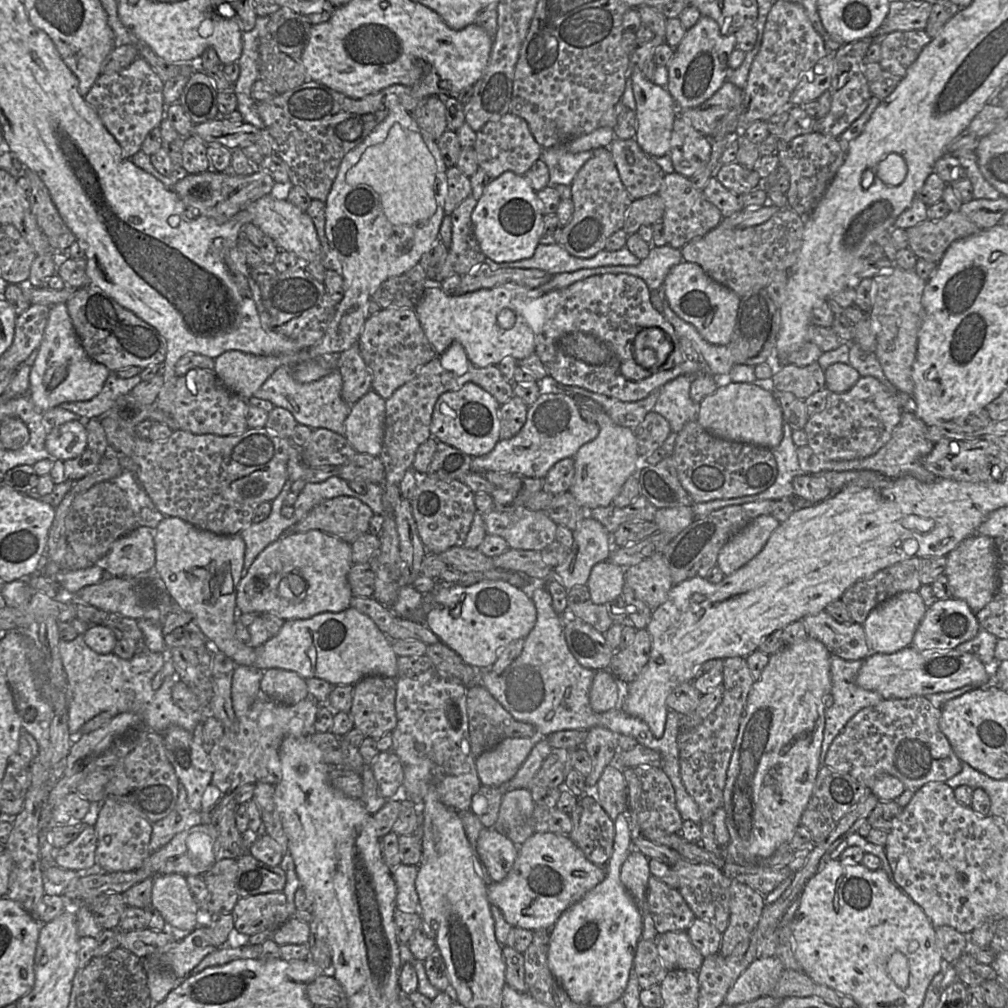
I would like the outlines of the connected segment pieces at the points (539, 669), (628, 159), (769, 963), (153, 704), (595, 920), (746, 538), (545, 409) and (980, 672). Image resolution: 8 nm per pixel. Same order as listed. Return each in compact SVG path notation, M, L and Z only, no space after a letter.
M532 583L530 585L532 586L531 599L536 607L537 619L533 629L524 639L524 646L521 654L501 674L494 674L491 670L481 671L479 673L480 684L488 690L514 719L534 725L542 737L547 737L552 733L563 730L589 730L593 727L604 727L615 734L632 736L638 744L642 744L657 751L661 756L661 769L669 777L673 785L676 797L676 807L681 818L684 821L691 820L701 825L701 812L699 807L686 791L680 775L677 736L679 734L679 719L682 715L669 709L663 736L661 738L654 737L650 728L643 720L627 714L622 709L622 705L628 694L628 683L620 679L616 679L618 685L618 700L616 706L602 713L593 711L590 706L590 689L597 670L583 667L570 652L564 636L563 619L560 620L559 615L554 611L552 607L552 597L546 589L545 583Z
M614 136L607 148L632 200L657 194L665 172L634 138L619 139Z
M776 956L759 958L753 961L740 975L724 998L723 1004L738 1004L768 996L779 981L784 965Z
M138 619L148 652L135 653L131 659L123 659L114 653L100 654L93 651L79 634L71 641L60 641L59 651L67 678L66 699L68 727L73 737L79 735L80 728L104 711L112 713L134 712L142 715L149 731L164 733L172 725L180 726L193 733L198 723L203 722L207 709L188 713L181 709L172 698L175 674L164 678L161 686L153 690L152 680L162 669L168 650L164 641L160 621Z
M623 814L614 820L613 852L606 866L606 876L578 902L570 906L550 929L548 966L570 999L582 1005L604 1006L619 1000L627 987L638 942L643 932L642 916L620 880L621 867L632 850L629 822Z
M772 515L758 516L732 536L721 548L717 566L725 576L731 575L763 549L779 525L780 522Z
M543 390L528 407L526 422L521 430L510 439L499 440L488 454L472 458L470 471L505 472L543 479L558 461L573 458L582 445L595 439L599 429L598 424L581 417L573 397Z
M907 646L891 654L871 653L863 660L856 676L856 684L866 690L876 691L884 699L925 696L952 691L966 685L986 687L990 681L990 668L974 654L957 649L919 652Z

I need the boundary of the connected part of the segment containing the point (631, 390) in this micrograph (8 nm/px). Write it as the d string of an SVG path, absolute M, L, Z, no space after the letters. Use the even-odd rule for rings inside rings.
M625 273L592 275L545 295L547 295L546 319L543 334L537 337L535 354L544 365L547 375L557 383L581 387L623 402L634 402L646 398L651 392L660 389L678 376L697 376L706 373L706 367L701 361L693 362L683 357L680 341L673 326L663 313L654 308L647 284L637 276ZM647 327L660 328L672 344L672 351L667 360L657 369L645 369L639 366L633 357L634 338L638 332Z

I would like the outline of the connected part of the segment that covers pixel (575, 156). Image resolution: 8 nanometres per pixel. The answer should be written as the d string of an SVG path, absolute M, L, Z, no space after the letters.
M564 146L542 149L541 159L549 170L549 184L570 185L578 170L592 157L593 150L571 153Z

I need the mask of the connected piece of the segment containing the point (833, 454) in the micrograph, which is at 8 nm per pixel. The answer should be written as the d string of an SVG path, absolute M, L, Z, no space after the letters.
M872 376L860 377L849 391L830 393L825 408L809 417L804 427L808 446L816 455L823 455L830 460L854 460L872 456L889 441L902 413L910 409L912 409L912 396L901 391L892 394L881 382Z

